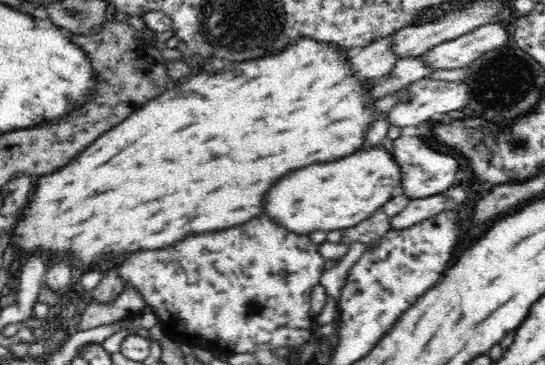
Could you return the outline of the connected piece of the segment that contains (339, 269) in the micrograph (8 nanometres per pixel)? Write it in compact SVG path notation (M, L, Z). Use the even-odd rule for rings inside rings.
M357 241L347 246L348 250L339 258L339 262L332 269L325 271L319 279L326 293L337 300L339 299L339 295L341 295L341 287L345 285L353 263L365 253L367 248L370 248L370 244L359 243Z

